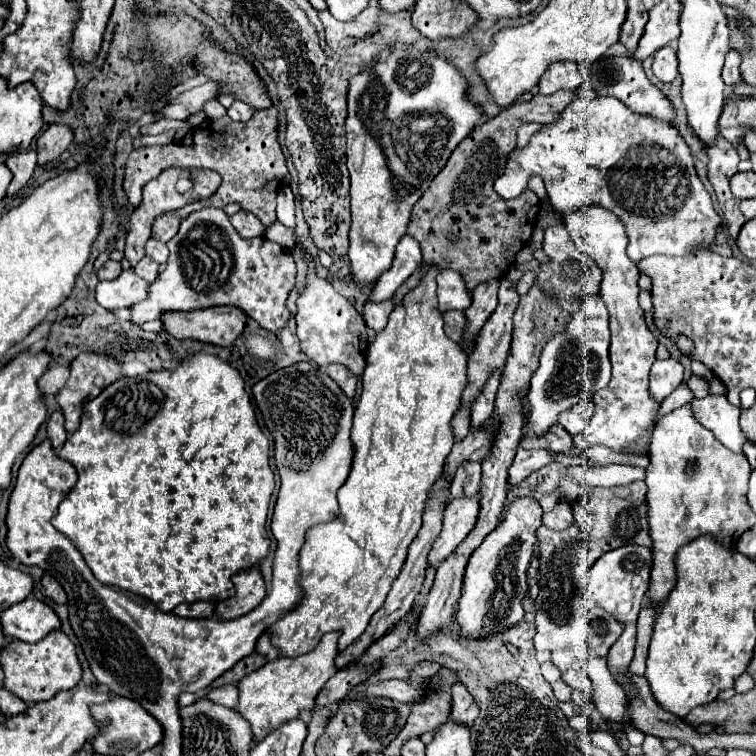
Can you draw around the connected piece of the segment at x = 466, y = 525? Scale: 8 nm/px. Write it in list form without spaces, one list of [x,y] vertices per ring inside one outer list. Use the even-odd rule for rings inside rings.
[[[479,496],[477,498],[457,498],[445,506],[441,534],[437,536],[429,552],[431,568],[439,568],[439,564],[457,550],[457,546],[473,530],[477,514],[479,514]]]

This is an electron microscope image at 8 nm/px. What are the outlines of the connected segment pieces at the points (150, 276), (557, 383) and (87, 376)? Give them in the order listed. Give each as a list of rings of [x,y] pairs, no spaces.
[[[143,256],[141,258],[141,262],[133,268],[135,270],[135,274],[137,276],[141,276],[143,280],[147,280],[147,282],[155,282],[155,278],[157,278],[157,270],[159,270],[159,264],[155,264],[149,256]]]
[[[589,298],[589,302],[583,302],[581,312],[571,316],[571,320],[565,324],[565,330],[555,334],[541,352],[541,362],[531,378],[531,388],[527,394],[531,408],[527,418],[529,432],[539,438],[545,436],[549,428],[557,424],[561,412],[573,408],[581,400],[593,398],[597,388],[601,390],[609,384],[609,378],[611,364],[607,310],[601,298]]]
[[[85,352],[85,354],[79,354],[73,362],[71,362],[71,376],[67,380],[67,384],[59,390],[57,394],[57,402],[61,406],[61,410],[55,410],[47,422],[47,434],[49,434],[49,440],[53,444],[55,450],[59,450],[65,440],[67,440],[67,432],[73,434],[81,422],[81,412],[83,412],[83,406],[93,400],[97,394],[101,394],[101,390],[105,390],[111,382],[119,380],[121,378],[121,362],[117,358],[113,358],[111,354],[95,354],[95,352]]]

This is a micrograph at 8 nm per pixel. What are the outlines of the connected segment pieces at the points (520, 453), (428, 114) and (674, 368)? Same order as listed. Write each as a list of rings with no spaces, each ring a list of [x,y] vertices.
[[[517,450],[517,456],[513,460],[513,466],[509,468],[509,488],[519,486],[531,472],[543,468],[545,464],[549,464],[553,460],[553,456],[547,450]]]
[[[413,48],[389,52],[373,70],[365,70],[349,80],[347,114],[347,168],[351,174],[351,232],[349,232],[349,272],[359,288],[373,288],[395,258],[395,248],[405,236],[411,208],[429,188],[431,180],[445,166],[451,150],[467,138],[481,118],[481,108],[465,98],[467,82],[437,54]]]
[[[667,358],[667,360],[655,360],[653,368],[651,368],[651,384],[649,390],[653,394],[653,398],[657,398],[659,402],[669,396],[677,384],[683,380],[683,364],[675,358]]]

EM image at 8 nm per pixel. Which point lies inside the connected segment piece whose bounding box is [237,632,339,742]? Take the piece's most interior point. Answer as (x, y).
(282, 688)

